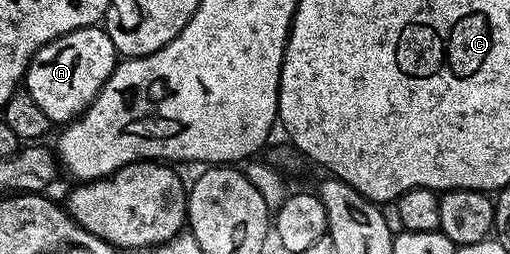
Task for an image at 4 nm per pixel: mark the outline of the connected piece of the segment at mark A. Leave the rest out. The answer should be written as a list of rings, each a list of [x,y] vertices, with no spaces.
[[[94,25],[75,29],[47,45],[43,45],[33,55],[29,68],[25,71],[24,90],[47,113],[50,124],[72,123],[95,101],[105,82],[116,69],[119,56],[111,37],[107,37],[104,26]]]

